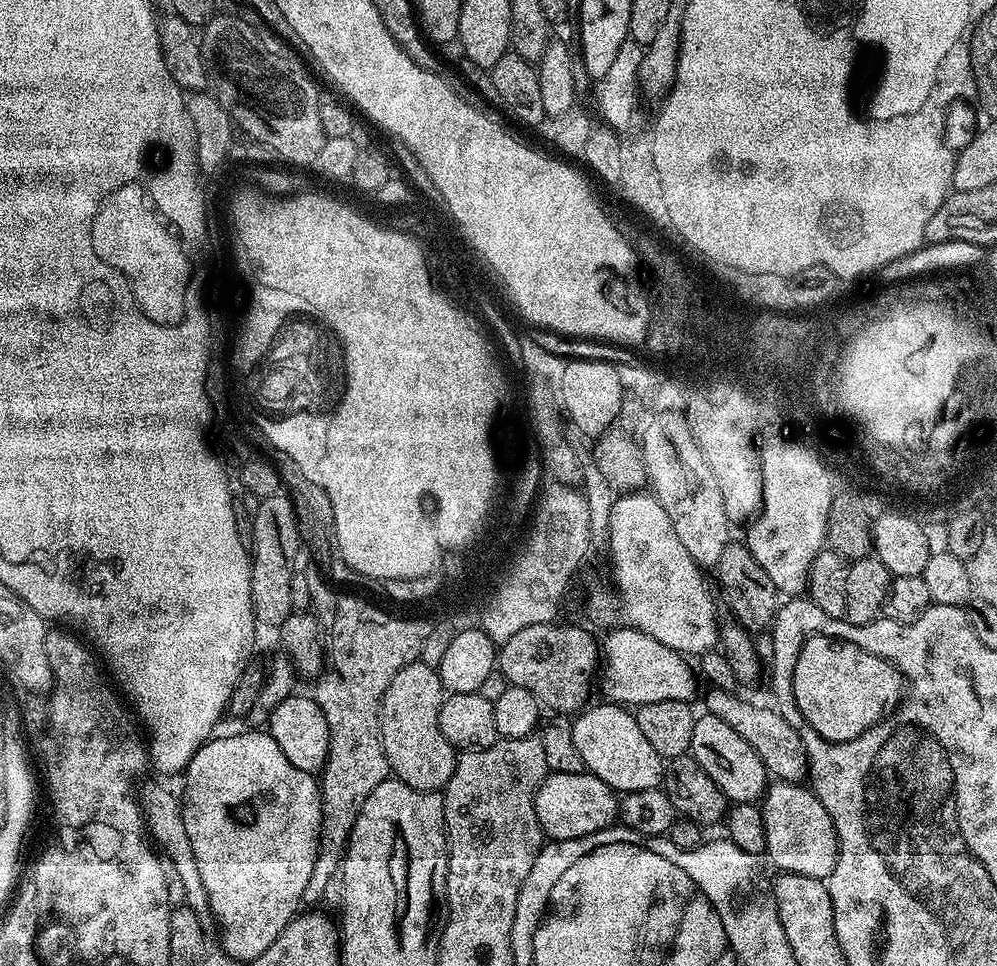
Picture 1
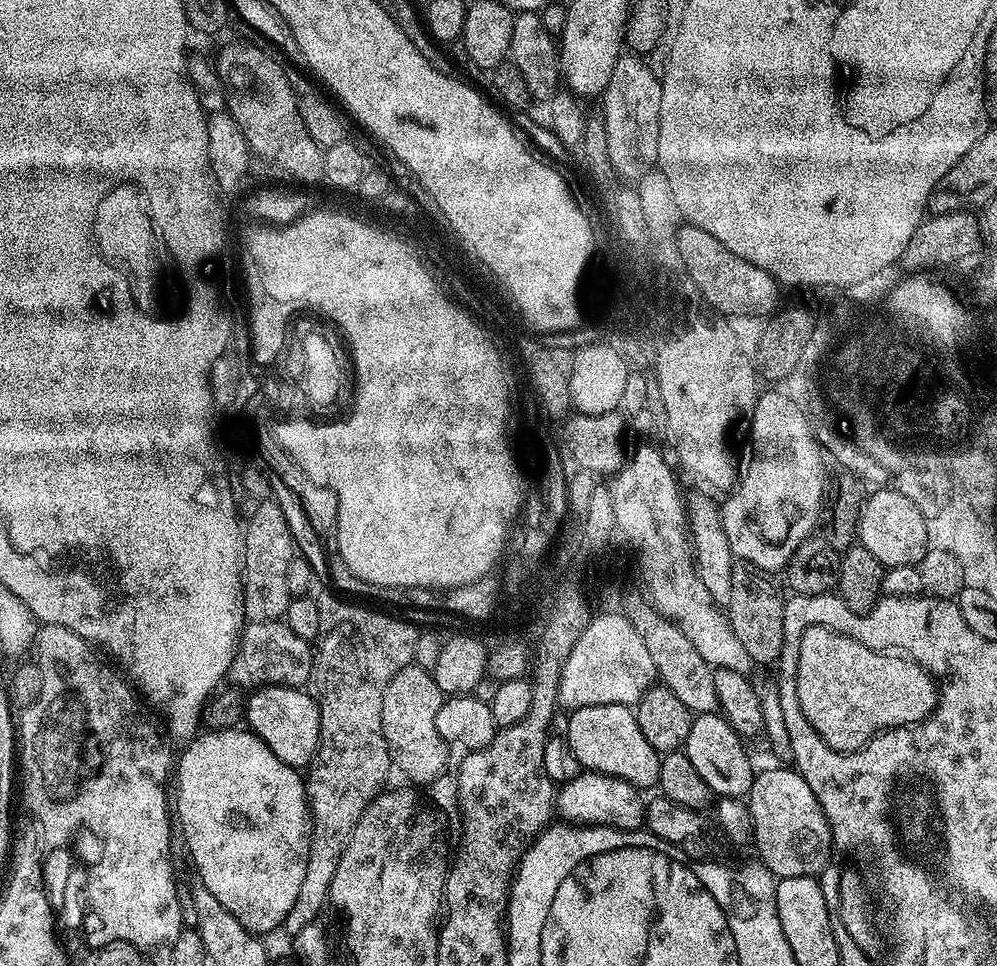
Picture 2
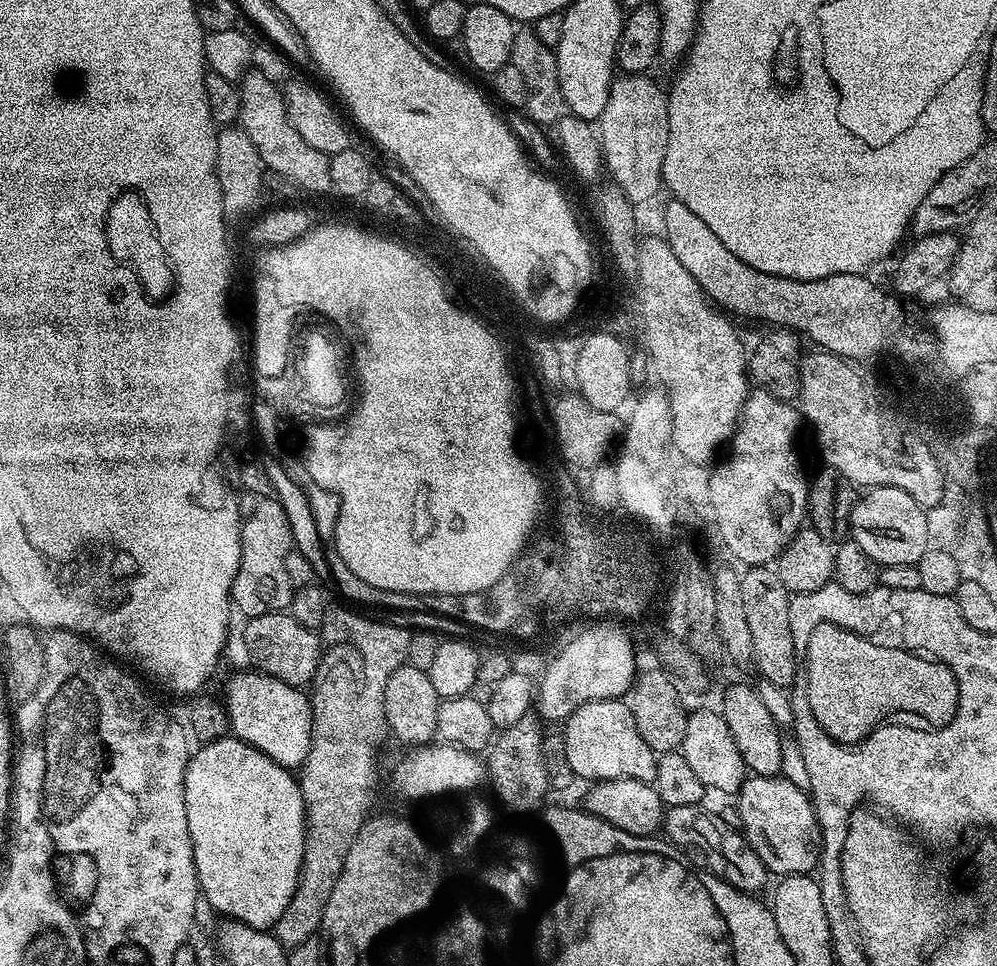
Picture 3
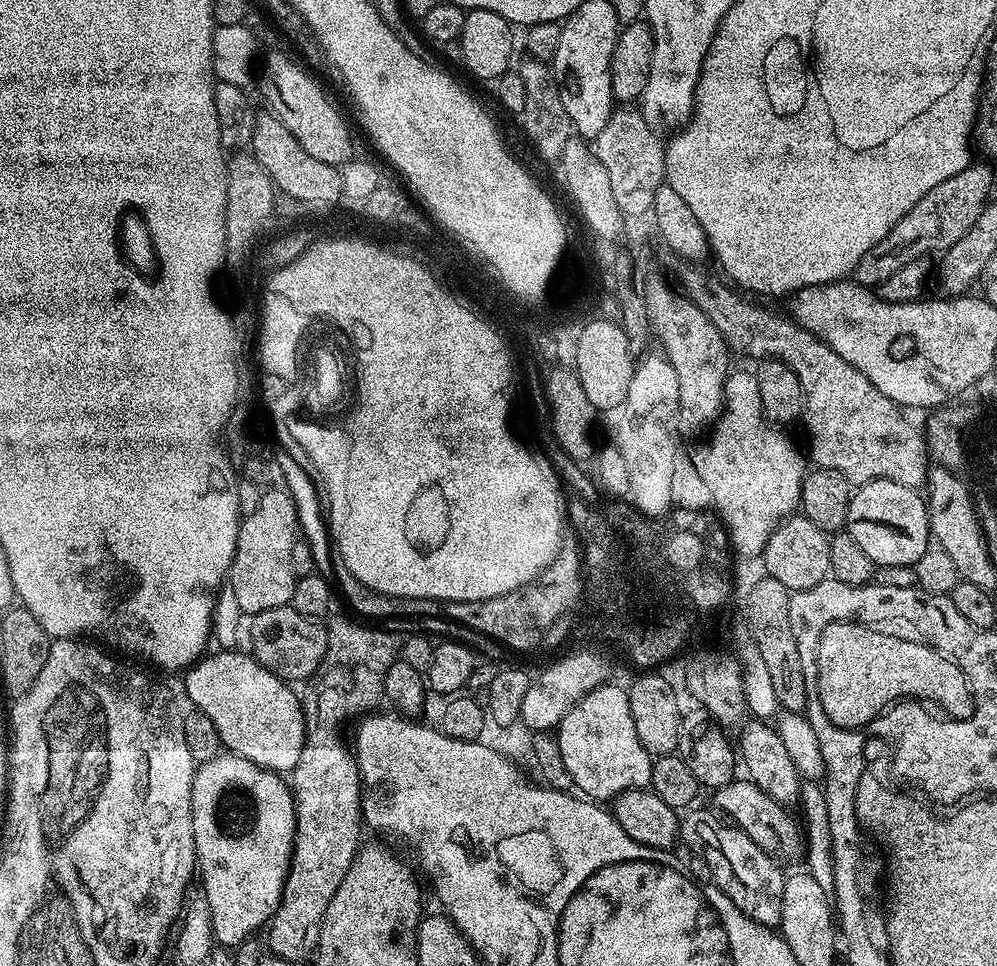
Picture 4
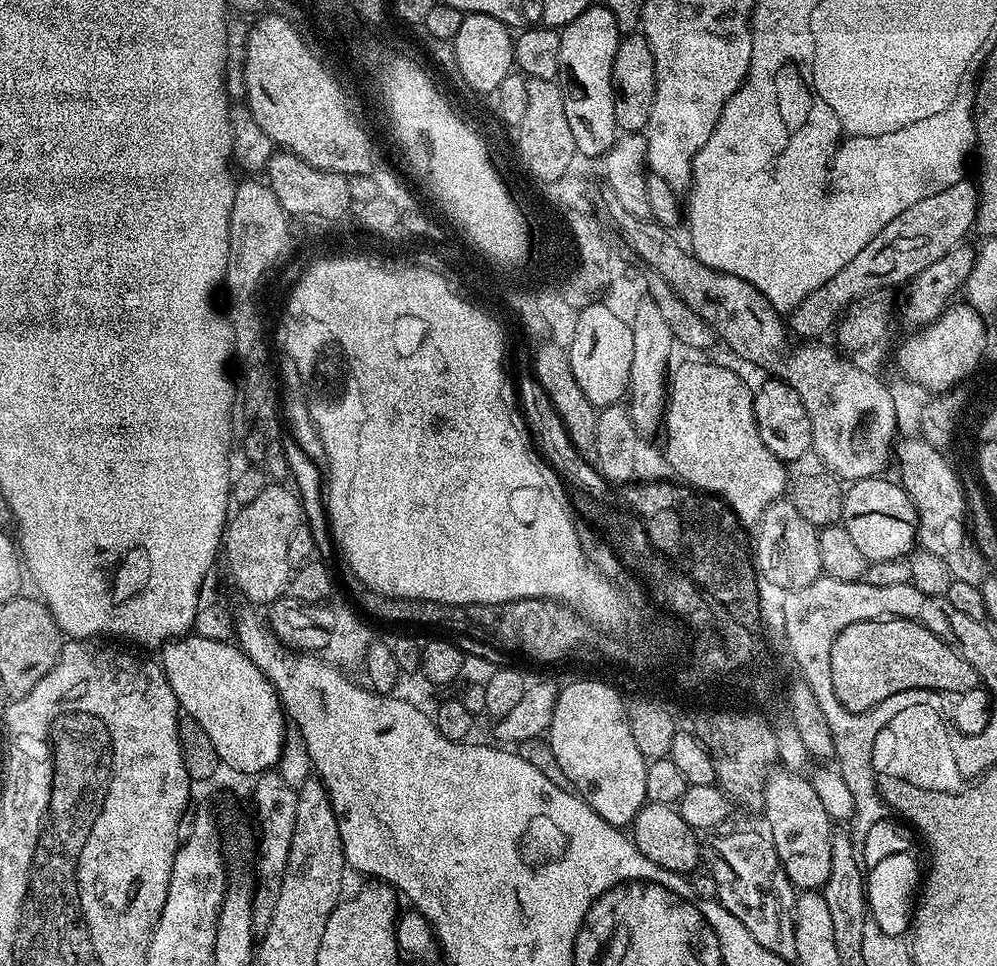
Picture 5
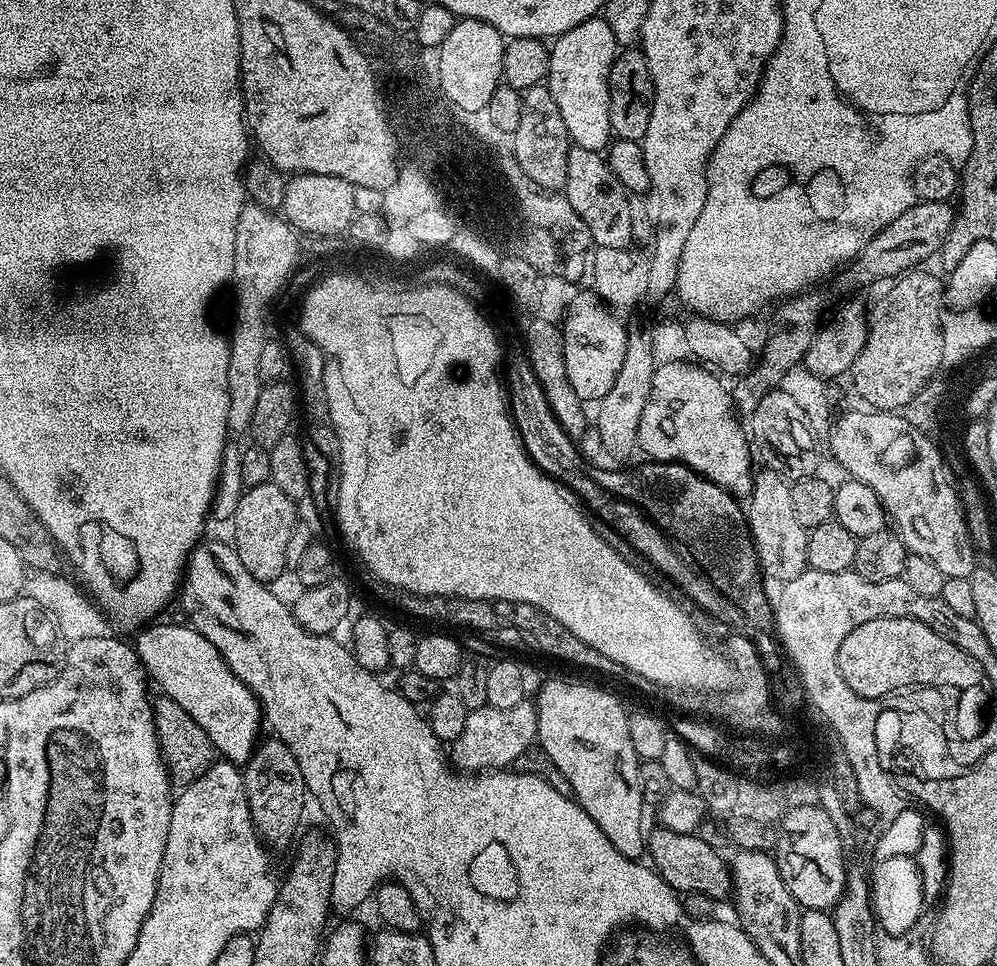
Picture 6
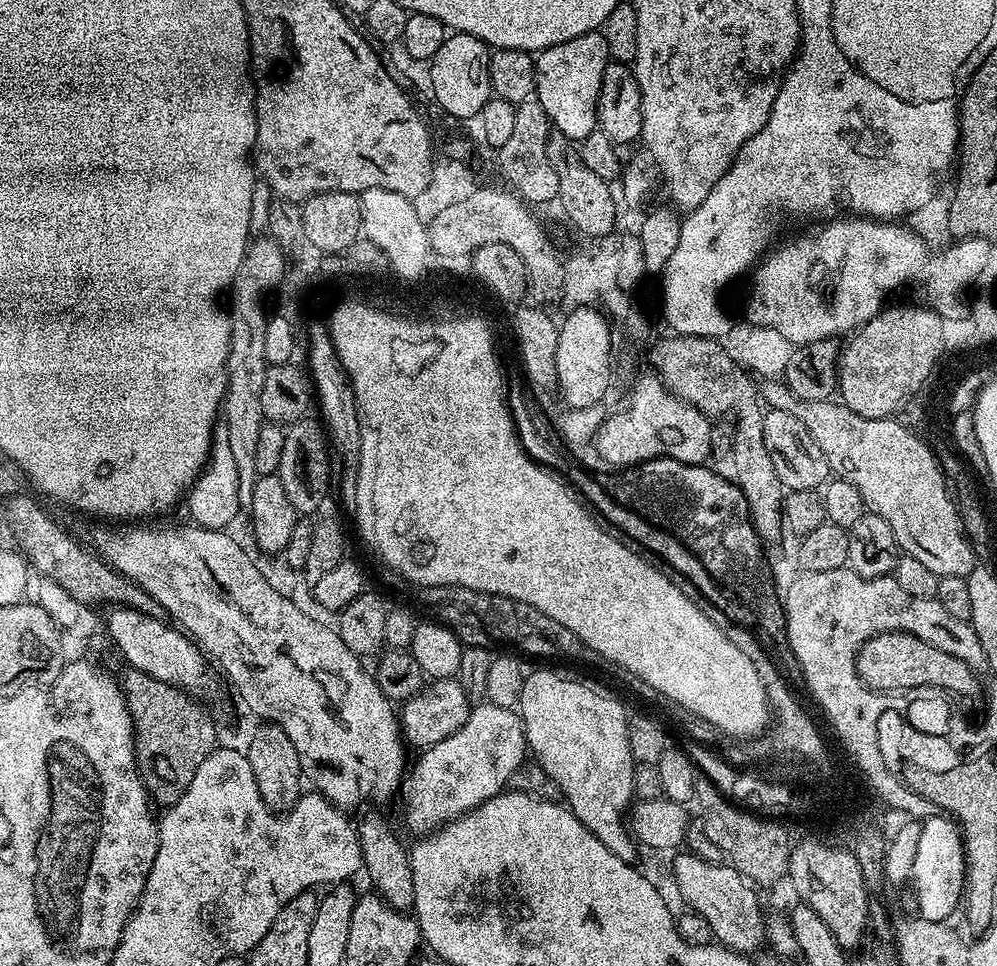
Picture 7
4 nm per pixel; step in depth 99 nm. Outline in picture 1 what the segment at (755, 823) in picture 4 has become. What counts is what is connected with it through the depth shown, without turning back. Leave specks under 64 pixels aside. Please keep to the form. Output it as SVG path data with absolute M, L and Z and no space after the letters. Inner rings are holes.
M777 779L769 783L762 797L766 846L764 852L781 873L802 874L815 880L827 881L838 858L838 842L834 822L826 814L826 806L811 787L803 783L788 783Z

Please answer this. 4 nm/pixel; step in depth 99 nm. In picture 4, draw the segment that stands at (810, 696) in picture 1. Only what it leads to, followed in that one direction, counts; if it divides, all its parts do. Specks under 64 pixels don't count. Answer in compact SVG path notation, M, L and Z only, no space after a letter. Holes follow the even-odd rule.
M855 622L826 626L817 644L820 644L816 648L818 706L834 726L867 729L883 708L903 696L909 696L912 702L937 704L932 706L945 708L948 711L945 713L957 720L972 714L972 689L968 687L964 671L935 648L894 638Z

